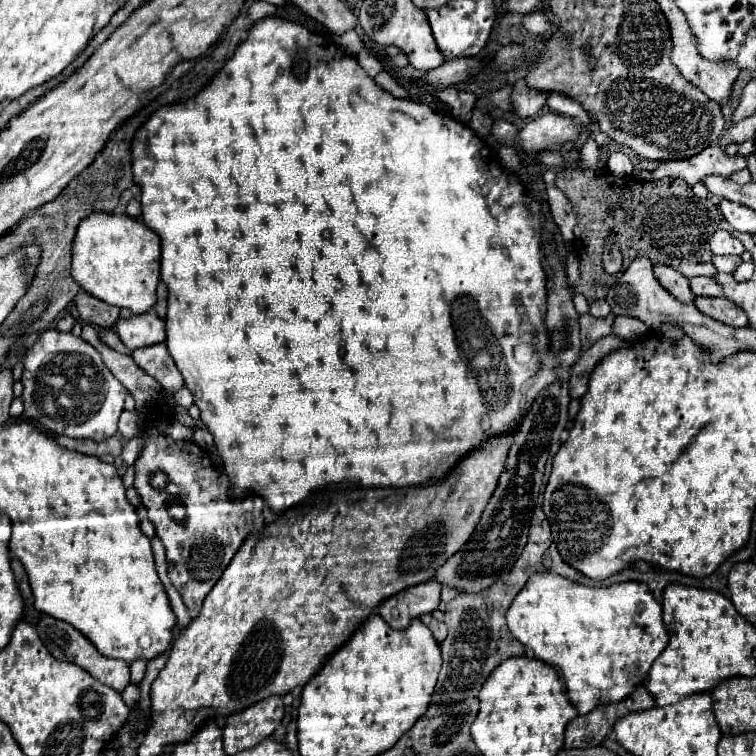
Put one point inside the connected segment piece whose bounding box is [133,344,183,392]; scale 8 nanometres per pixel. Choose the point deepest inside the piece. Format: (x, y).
(156, 361)

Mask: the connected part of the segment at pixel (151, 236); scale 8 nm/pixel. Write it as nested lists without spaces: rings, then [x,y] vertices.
[[[91,214],[77,228],[71,274],[85,292],[111,306],[127,308],[133,314],[151,310],[157,302],[159,266],[159,236],[139,218],[125,214]]]

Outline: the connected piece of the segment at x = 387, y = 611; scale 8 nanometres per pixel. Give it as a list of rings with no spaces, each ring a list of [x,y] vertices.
[[[429,580],[419,586],[411,586],[409,590],[399,592],[397,596],[387,598],[377,608],[377,614],[393,630],[405,630],[413,618],[419,618],[421,614],[429,614],[439,608],[439,594],[441,594],[439,582]]]

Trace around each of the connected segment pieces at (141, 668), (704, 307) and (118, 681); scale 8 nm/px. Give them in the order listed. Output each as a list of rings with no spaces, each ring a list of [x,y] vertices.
[[[135,660],[135,662],[131,664],[131,684],[139,684],[139,682],[143,680],[143,676],[145,676],[145,666],[147,666],[145,660]]]
[[[695,298],[695,306],[703,314],[707,314],[723,324],[729,324],[729,326],[747,326],[749,324],[747,314],[743,314],[743,310],[739,310],[739,306],[735,306],[735,302],[731,302],[727,298]]]
[[[43,616],[37,624],[37,634],[39,634],[41,642],[47,646],[47,650],[51,652],[51,656],[55,660],[75,662],[77,666],[87,670],[93,678],[97,678],[99,682],[103,682],[107,686],[113,686],[113,690],[117,690],[117,692],[123,692],[125,686],[129,684],[129,664],[125,660],[111,660],[107,656],[101,656],[97,652],[97,648],[79,630],[75,630],[71,624],[55,620],[51,616]]]

